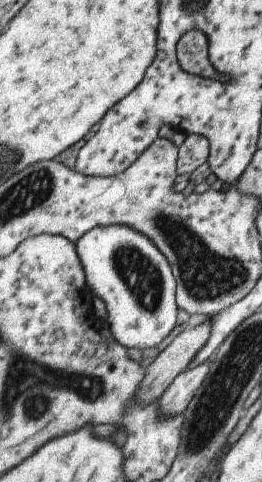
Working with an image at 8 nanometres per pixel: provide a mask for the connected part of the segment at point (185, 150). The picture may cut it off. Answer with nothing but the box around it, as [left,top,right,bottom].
[177,133,209,174]

